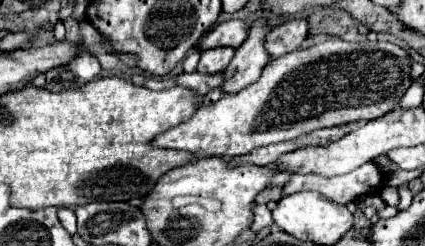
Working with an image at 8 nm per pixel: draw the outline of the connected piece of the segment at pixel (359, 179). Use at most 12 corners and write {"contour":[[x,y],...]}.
{"contour":[[368,162],[340,176],[294,174],[284,194],[316,190],[348,204],[378,194],[384,174]]}

